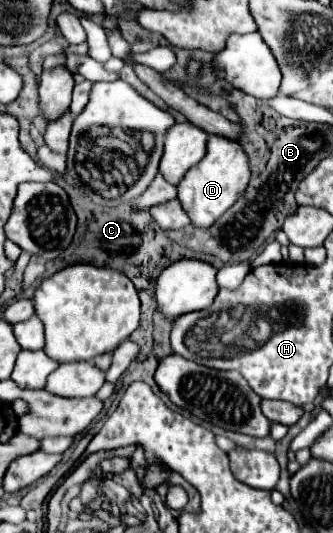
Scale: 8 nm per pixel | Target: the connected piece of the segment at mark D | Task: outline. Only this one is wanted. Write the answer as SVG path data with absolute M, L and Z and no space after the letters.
M210 135L204 159L192 169L188 169L184 179L178 183L178 199L186 209L186 213L190 215L192 225L210 227L226 209L230 209L234 201L240 199L244 189L248 187L248 181L250 181L250 165L242 143L220 135Z

